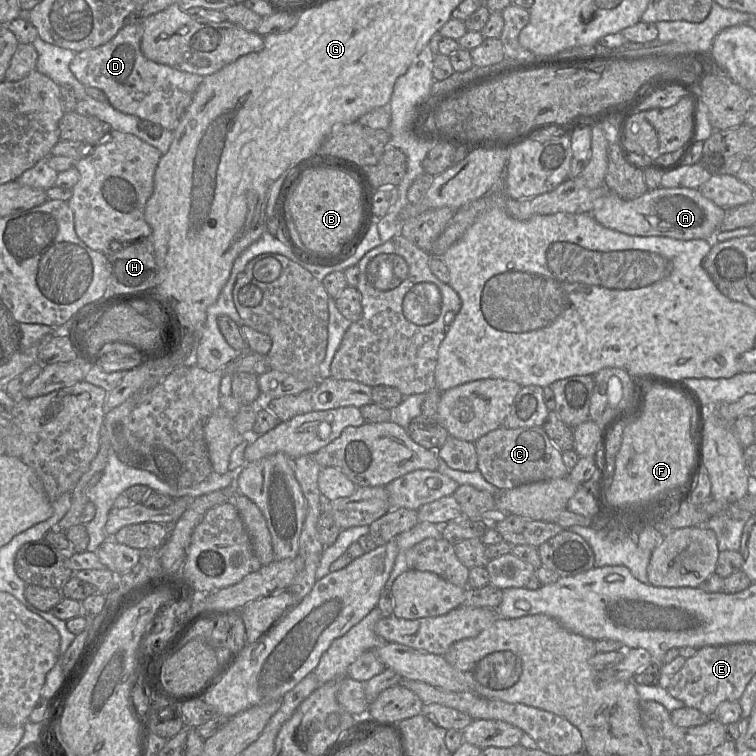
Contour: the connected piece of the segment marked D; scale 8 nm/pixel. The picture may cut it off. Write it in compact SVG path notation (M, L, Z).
M142 23L125 24L106 44L76 53L69 68L79 82L102 90L118 111L174 131L204 77L148 60L141 51Z

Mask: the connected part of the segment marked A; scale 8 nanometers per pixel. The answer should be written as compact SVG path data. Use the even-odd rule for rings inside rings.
M660 187L632 200L608 192L596 201L591 215L601 225L631 236L714 240L725 210L704 197L698 189Z

